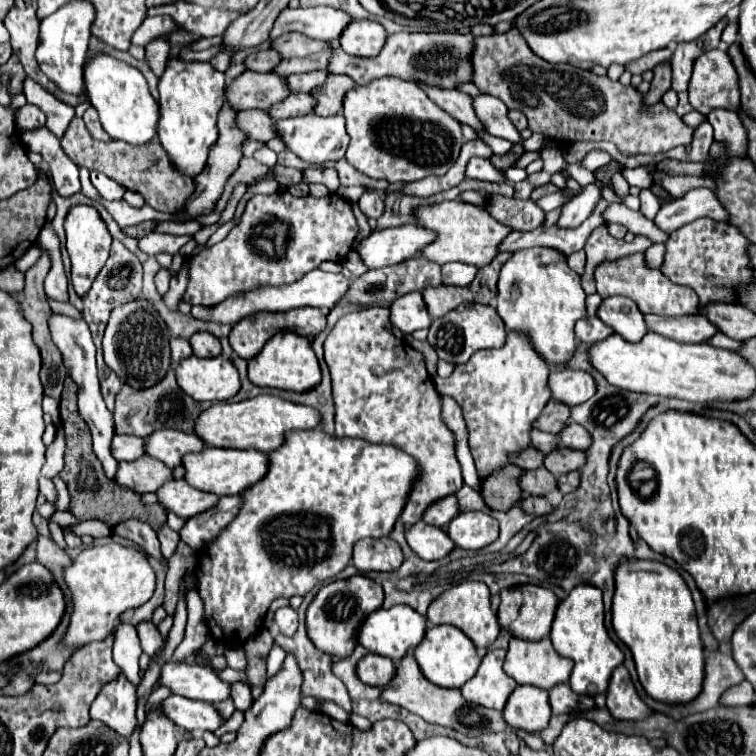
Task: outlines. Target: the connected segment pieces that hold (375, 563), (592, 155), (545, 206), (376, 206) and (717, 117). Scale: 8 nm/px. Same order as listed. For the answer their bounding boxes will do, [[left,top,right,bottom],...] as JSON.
[[352,538,402,572],[581,150,611,172],[538,192,564,212],[358,188,386,218],[706,108,746,156]]

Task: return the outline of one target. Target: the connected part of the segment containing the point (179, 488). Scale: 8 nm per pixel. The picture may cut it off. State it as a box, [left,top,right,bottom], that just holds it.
[156,480,218,518]

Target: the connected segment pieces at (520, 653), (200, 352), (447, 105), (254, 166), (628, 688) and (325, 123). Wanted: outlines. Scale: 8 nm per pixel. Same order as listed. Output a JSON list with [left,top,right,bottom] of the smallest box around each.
[[504,638,574,690],[190,332,222,358],[416,82,482,132],[214,158,270,214],[606,666,654,720],[274,114,348,164]]

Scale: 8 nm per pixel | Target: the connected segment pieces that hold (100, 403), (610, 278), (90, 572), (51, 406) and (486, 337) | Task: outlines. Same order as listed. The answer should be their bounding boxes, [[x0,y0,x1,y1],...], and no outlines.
[[50,314,118,478],[596,252,698,316],[62,535,156,648],[42,395,59,426],[428,304,506,364]]

